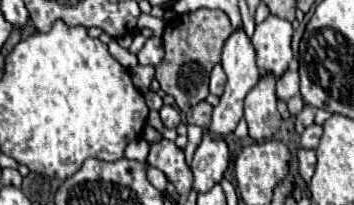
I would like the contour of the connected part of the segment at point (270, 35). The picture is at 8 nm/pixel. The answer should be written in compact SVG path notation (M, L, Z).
M269 16L265 22L257 24L251 42L255 46L257 66L261 72L271 70L275 74L283 74L287 70L293 58L291 34L291 22L277 16Z

